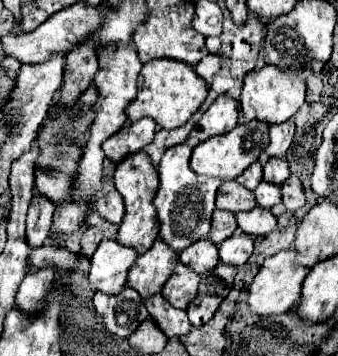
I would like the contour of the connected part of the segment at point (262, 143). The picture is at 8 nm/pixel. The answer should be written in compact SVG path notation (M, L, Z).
M250 121L246 125L238 125L232 131L224 133L222 137L212 137L210 141L200 143L192 151L190 159L190 169L198 175L208 175L208 177L218 177L218 179L236 179L242 175L242 171L252 165L258 155L266 149L268 145L268 127L262 121Z

